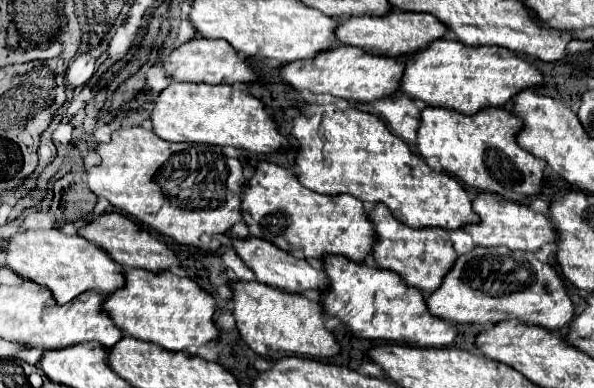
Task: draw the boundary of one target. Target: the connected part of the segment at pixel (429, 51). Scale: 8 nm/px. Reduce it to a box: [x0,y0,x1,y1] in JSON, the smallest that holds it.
[401,39,543,113]

